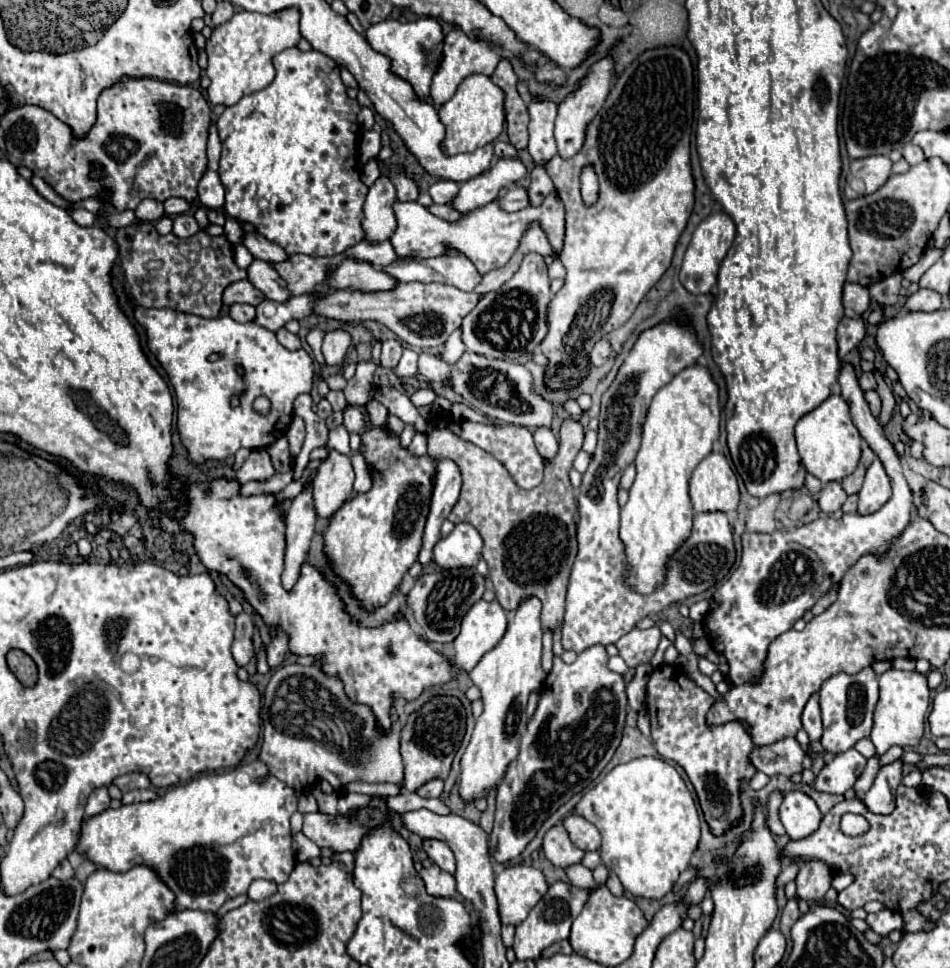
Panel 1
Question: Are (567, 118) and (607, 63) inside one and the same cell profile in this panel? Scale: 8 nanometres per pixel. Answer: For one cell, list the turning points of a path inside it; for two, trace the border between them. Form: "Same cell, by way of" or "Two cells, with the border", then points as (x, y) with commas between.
Same cell, by way of (577, 114)

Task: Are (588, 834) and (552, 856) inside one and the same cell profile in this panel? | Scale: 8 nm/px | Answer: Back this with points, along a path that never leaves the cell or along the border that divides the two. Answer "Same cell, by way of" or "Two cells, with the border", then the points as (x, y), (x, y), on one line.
Two cells, with the border (562, 822), (565, 830), (569, 833), (571, 842), (577, 848), (583, 850), (584, 853)

